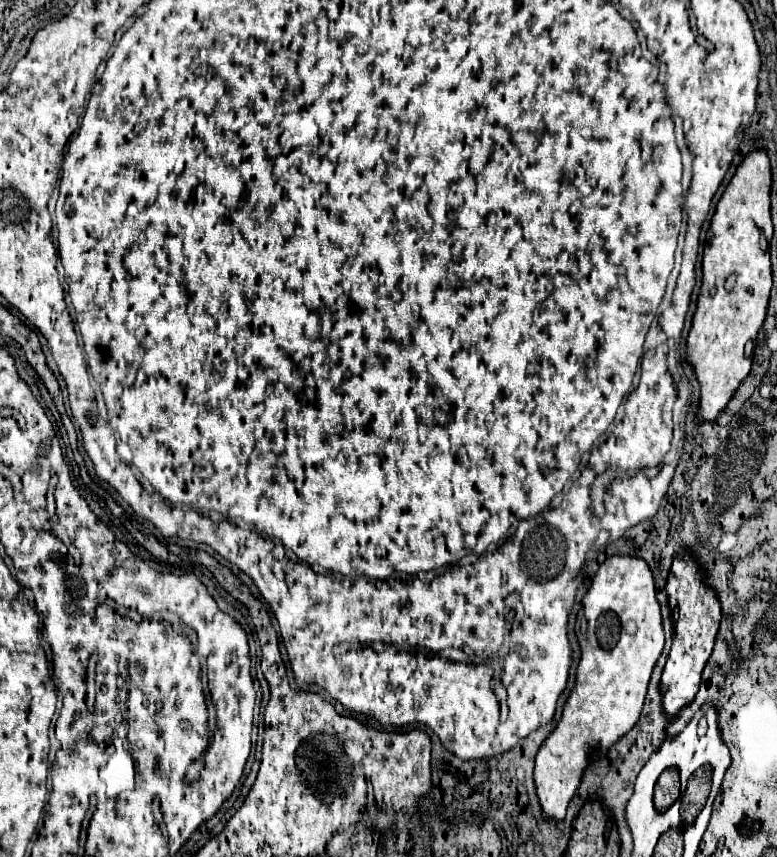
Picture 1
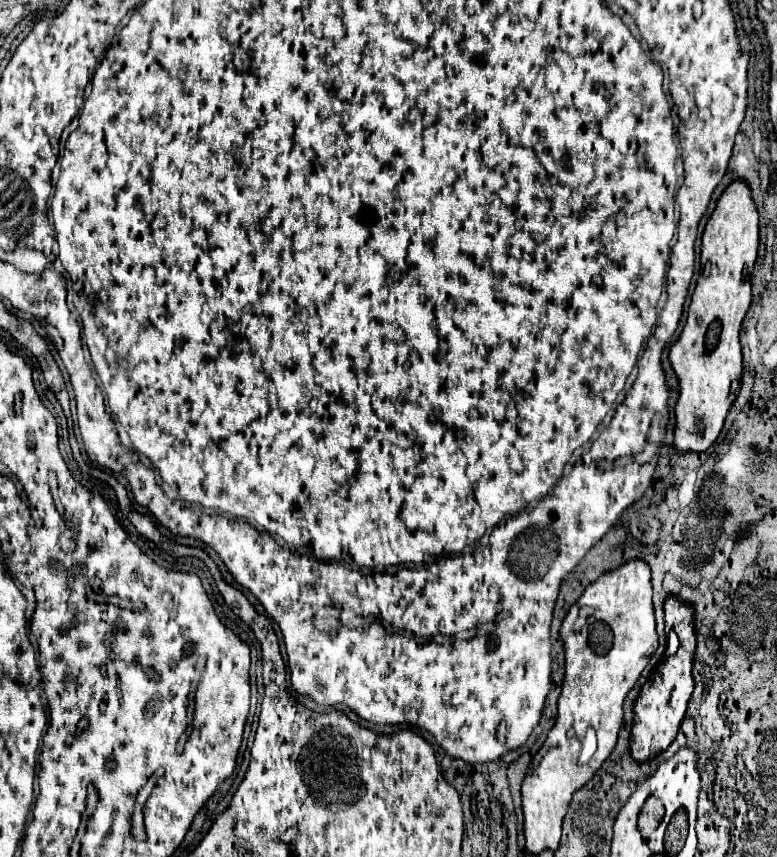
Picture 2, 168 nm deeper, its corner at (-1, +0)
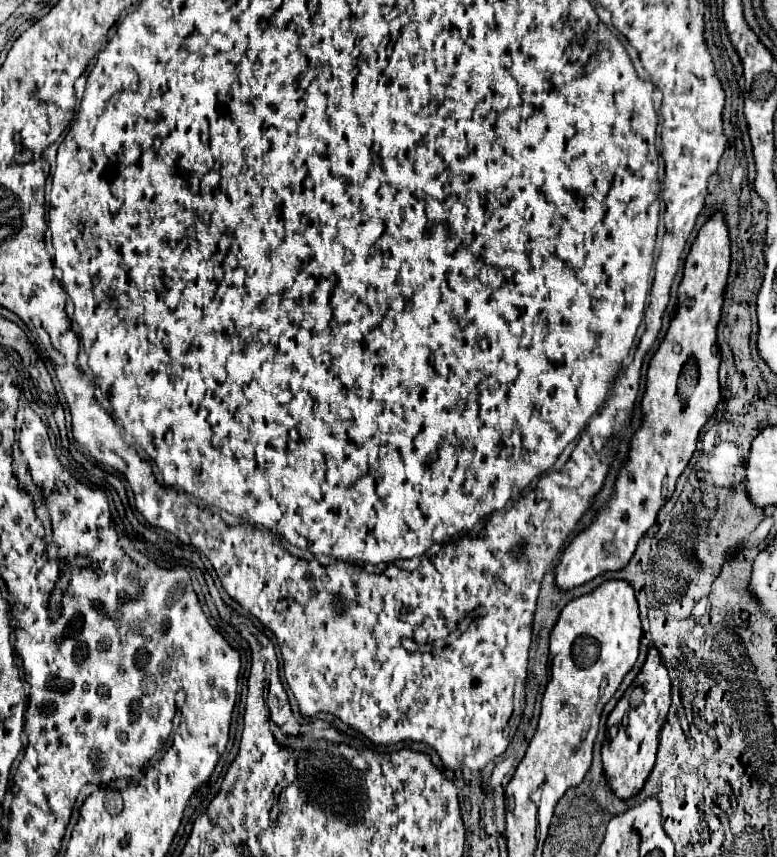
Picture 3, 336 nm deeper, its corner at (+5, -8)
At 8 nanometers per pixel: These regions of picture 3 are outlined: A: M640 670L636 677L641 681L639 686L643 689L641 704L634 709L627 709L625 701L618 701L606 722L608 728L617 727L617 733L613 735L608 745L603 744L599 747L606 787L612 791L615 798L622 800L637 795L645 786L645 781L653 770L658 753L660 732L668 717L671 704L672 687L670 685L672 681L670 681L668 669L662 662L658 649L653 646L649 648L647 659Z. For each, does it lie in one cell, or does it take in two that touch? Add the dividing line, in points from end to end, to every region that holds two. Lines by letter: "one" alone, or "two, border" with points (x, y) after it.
A: one

